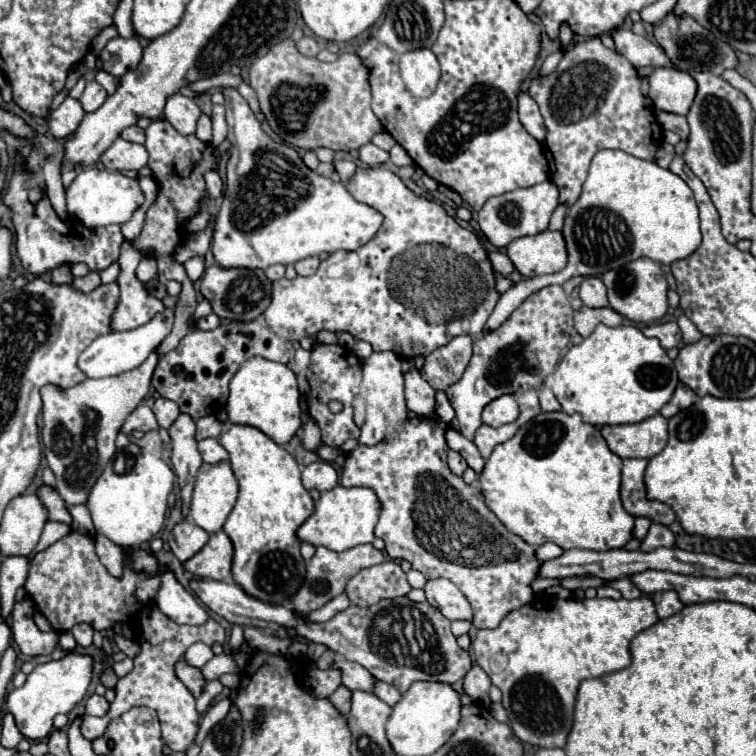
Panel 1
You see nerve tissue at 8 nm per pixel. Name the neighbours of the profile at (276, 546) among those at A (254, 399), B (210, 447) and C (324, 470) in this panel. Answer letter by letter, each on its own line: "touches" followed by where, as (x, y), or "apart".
A: touches (258, 430)
B: touches (224, 448)
C: touches (301, 481)

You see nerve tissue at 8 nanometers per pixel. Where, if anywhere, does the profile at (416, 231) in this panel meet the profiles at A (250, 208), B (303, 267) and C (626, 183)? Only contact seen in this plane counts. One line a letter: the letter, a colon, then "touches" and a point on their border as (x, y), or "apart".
A: touches (370, 206)
B: touches (311, 274)
C: touches (490, 314)

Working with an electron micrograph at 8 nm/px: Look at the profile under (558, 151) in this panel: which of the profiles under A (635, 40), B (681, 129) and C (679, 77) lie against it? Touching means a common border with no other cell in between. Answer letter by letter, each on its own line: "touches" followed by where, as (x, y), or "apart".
A: touches (626, 58)
B: touches (658, 121)
C: touches (652, 101)

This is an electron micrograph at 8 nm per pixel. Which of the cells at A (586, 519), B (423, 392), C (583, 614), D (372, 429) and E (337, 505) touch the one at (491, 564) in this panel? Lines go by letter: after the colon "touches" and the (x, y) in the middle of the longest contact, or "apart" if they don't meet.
A: touches (500, 520)
B: touches (435, 403)
C: touches (506, 615)
D: touches (370, 445)
E: touches (376, 496)

